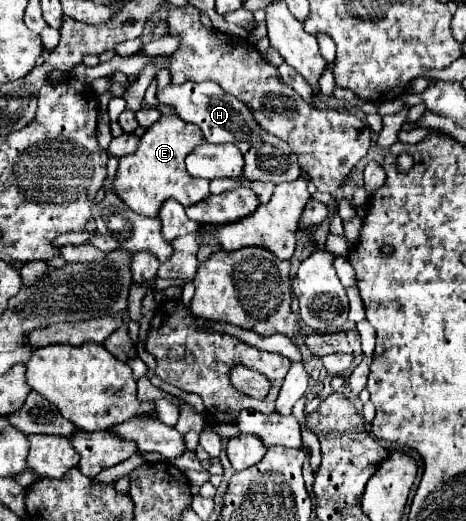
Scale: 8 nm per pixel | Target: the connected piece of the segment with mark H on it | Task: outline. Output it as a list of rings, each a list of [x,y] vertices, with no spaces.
[[[183,82],[183,84],[169,84],[157,92],[157,102],[169,106],[175,110],[177,116],[181,116],[185,122],[197,124],[205,136],[207,142],[223,144],[233,142],[237,146],[249,144],[249,152],[245,154],[245,170],[243,176],[249,180],[261,180],[261,182],[293,182],[299,178],[299,164],[293,150],[289,150],[289,144],[281,138],[265,132],[253,114],[247,110],[243,102],[221,90],[215,82]]]

